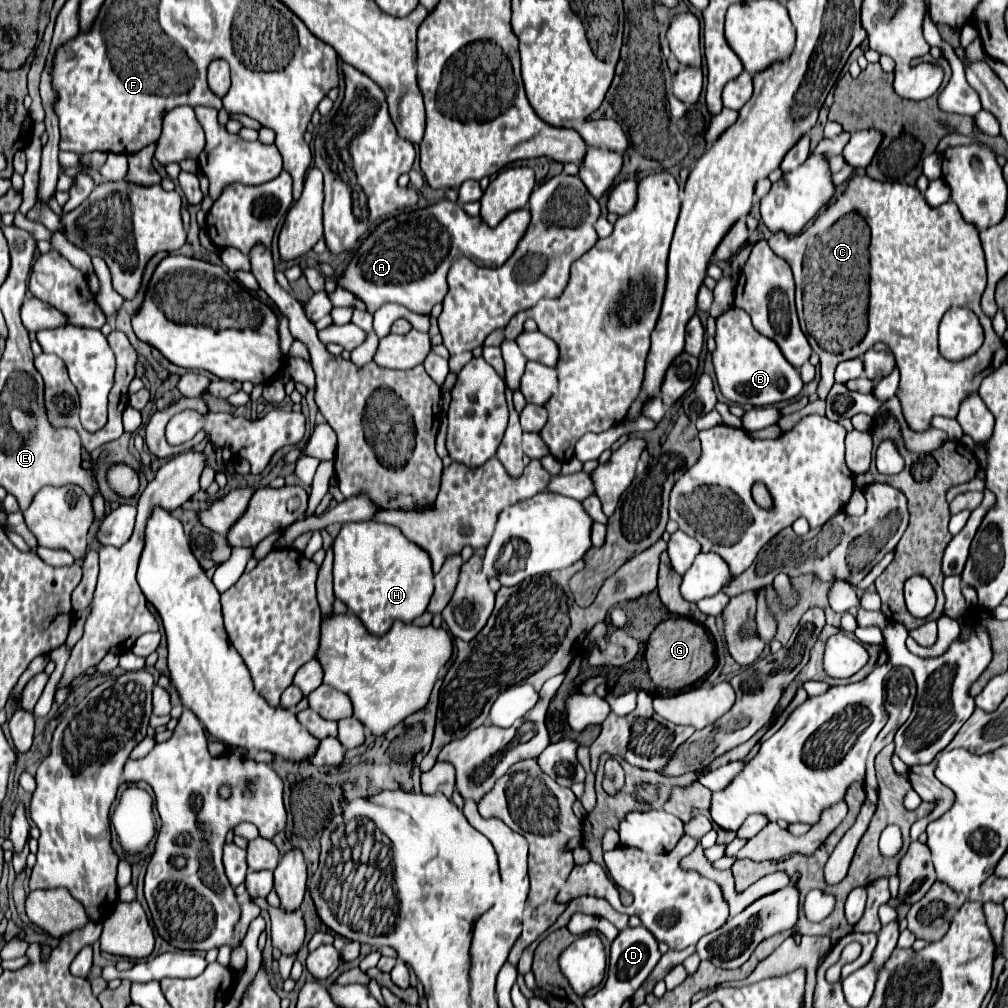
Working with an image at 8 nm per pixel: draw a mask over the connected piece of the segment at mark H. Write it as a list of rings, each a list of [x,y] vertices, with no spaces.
[[[367,520],[341,526],[333,542],[333,588],[349,612],[357,614],[365,628],[383,636],[395,620],[413,622],[419,618],[433,596],[433,570],[429,554],[391,524]]]

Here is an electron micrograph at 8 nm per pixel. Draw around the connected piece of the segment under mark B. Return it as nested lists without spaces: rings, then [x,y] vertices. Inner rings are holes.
[[[731,308],[717,318],[717,350],[713,352],[713,366],[721,394],[741,406],[769,406],[783,400],[795,398],[803,380],[799,372],[781,356],[779,346],[755,332],[747,312]]]

